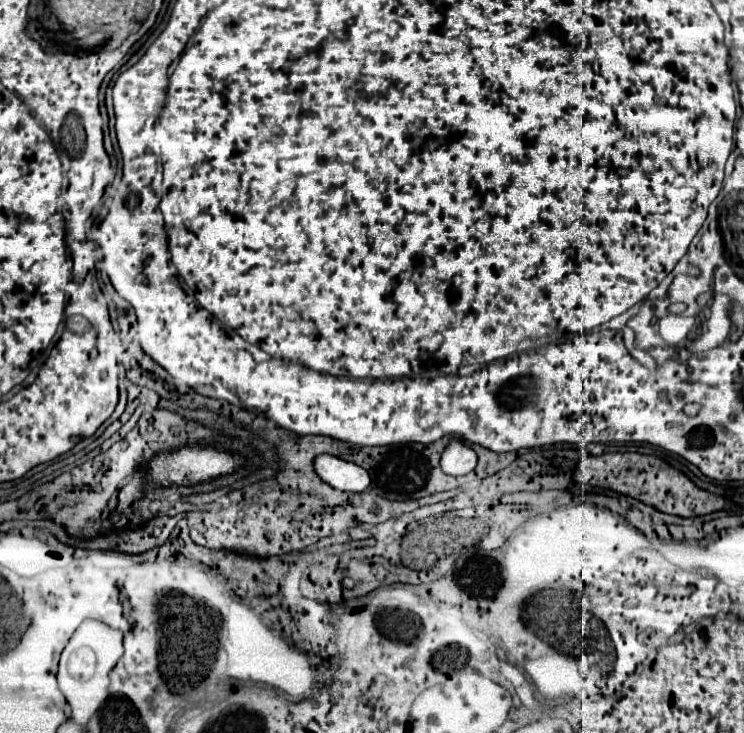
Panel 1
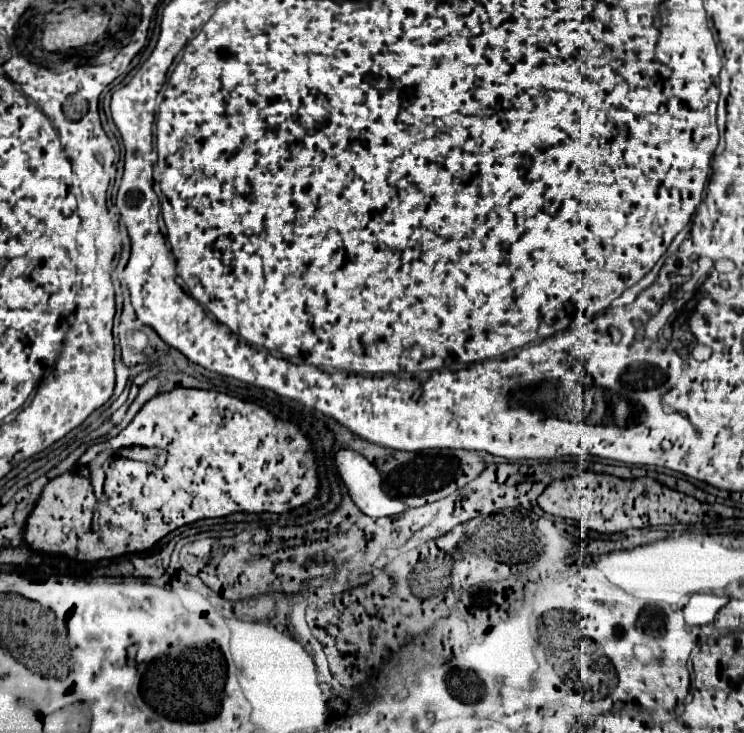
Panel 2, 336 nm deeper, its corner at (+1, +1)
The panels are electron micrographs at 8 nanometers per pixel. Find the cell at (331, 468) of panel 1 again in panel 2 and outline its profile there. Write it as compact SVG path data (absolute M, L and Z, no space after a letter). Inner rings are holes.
M342 449L336 453L338 473L348 487L358 509L370 517L398 515L406 511L406 505L388 497L380 483L378 469L352 449Z

